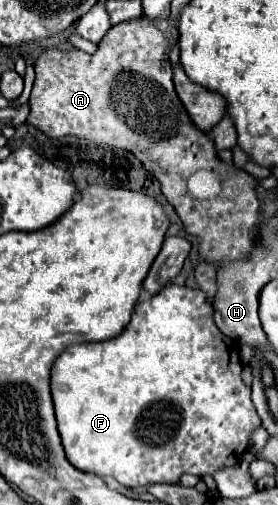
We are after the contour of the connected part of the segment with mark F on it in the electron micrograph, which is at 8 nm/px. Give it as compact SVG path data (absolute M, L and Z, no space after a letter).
M168 284L166 288L162 288L160 296L138 302L130 324L124 328L124 332L120 336L106 340L106 342L74 344L74 346L66 348L66 352L62 352L62 356L58 356L58 360L54 362L52 398L54 398L56 416L58 416L58 432L62 436L62 444L66 448L68 460L84 472L98 474L100 478L112 476L122 486L128 486L128 488L162 484L162 482L176 484L182 474L194 474L194 476L214 474L216 470L224 468L230 458L232 460L240 458L240 454L248 448L252 432L262 424L262 420L254 408L254 402L252 402L252 388L242 382L242 364L240 364L236 344L218 330L218 326L214 322L214 308L208 302L206 294L198 288L174 286L174 284Z

